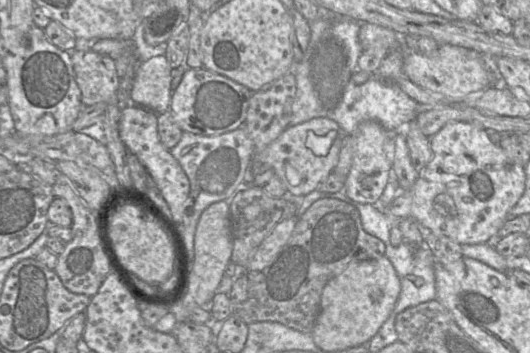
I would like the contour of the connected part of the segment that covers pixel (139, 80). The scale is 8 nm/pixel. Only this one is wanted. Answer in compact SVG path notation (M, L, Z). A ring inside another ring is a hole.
M164 55L154 56L135 69L129 101L157 114L170 109L172 68Z

